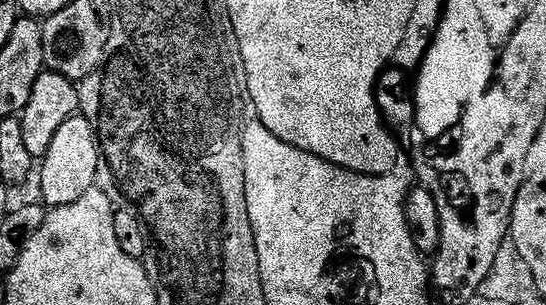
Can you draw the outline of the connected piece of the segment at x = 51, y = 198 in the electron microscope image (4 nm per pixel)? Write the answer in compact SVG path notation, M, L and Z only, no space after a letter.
M82 116L65 120L65 124L61 124L61 128L57 128L57 136L53 136L53 144L49 144L49 152L41 159L40 166L43 167L40 170L38 167L37 178L39 174L39 186L43 189L44 200L42 199L42 201L48 207L73 204L73 200L81 200L81 196L85 196L85 192L96 189L95 177L99 174L99 166L101 170L101 149L100 141L95 137L95 129L91 127L89 120Z

